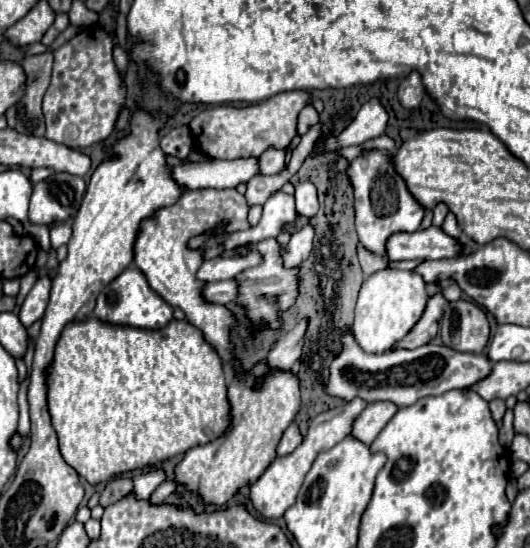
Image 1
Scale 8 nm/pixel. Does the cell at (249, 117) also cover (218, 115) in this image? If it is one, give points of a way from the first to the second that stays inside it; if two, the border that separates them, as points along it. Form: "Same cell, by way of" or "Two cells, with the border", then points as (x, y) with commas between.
Same cell, by way of (232, 117)

